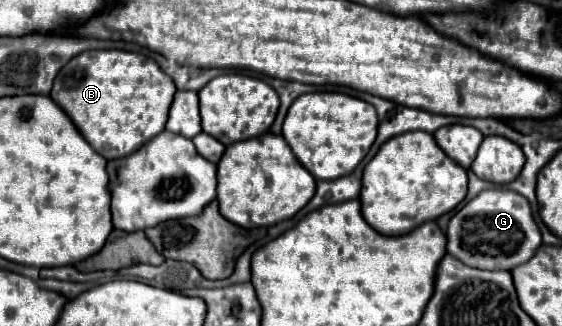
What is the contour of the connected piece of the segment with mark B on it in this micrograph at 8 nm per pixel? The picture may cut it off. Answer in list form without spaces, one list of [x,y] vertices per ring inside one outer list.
[[[90,50],[78,54],[60,70],[52,86],[50,98],[72,118],[74,126],[82,132],[86,142],[100,156],[112,160],[136,152],[144,142],[148,142],[164,130],[174,92],[176,86],[172,86],[172,78],[168,78],[168,74],[164,74],[150,56],[124,50]]]

